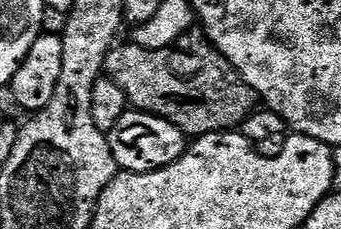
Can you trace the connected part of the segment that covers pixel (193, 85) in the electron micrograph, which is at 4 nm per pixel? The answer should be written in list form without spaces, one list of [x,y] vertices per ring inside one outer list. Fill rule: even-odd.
[[[200,31],[184,32],[169,48],[154,52],[132,42],[120,44],[110,48],[106,54],[103,72],[122,91],[130,109],[163,118],[174,124],[189,138],[200,138],[216,132],[231,132],[240,129],[241,124],[254,111],[255,94],[221,59],[216,48],[205,39]]]

